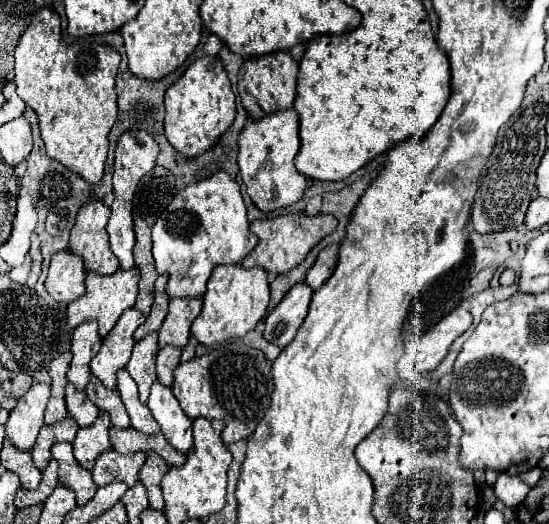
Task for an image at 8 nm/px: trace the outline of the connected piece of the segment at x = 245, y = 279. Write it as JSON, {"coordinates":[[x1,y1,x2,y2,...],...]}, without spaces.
{"coordinates":[[241,264,217,266,203,294,203,310,191,326,191,334,205,346,245,336,265,316,269,304,269,280,261,268,243,268]]}

